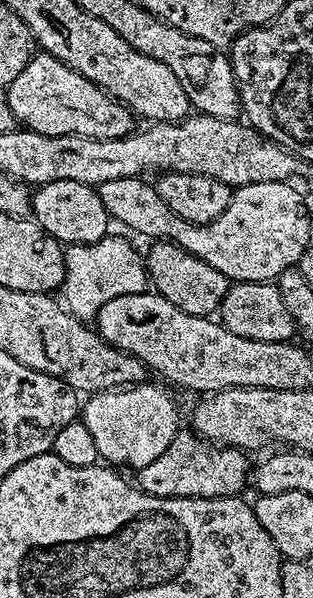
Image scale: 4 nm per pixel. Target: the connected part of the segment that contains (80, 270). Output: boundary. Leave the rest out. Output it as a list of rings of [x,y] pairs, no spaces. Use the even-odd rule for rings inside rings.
[[[107,234],[106,238],[95,243],[76,243],[65,248],[66,276],[60,295],[66,310],[80,320],[93,320],[98,311],[112,301],[112,297],[135,295],[147,290],[148,276],[143,256],[134,252],[128,240],[114,234]]]

